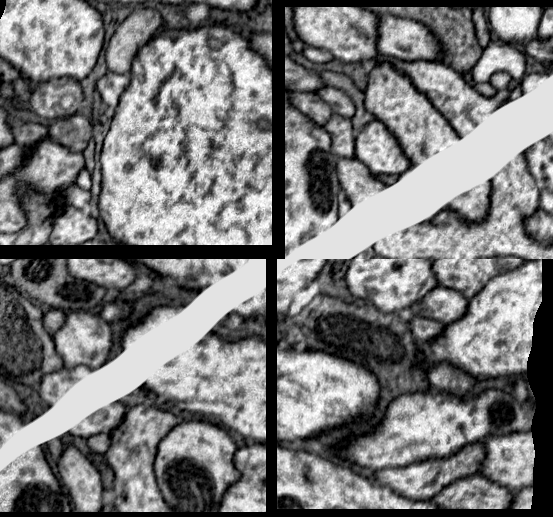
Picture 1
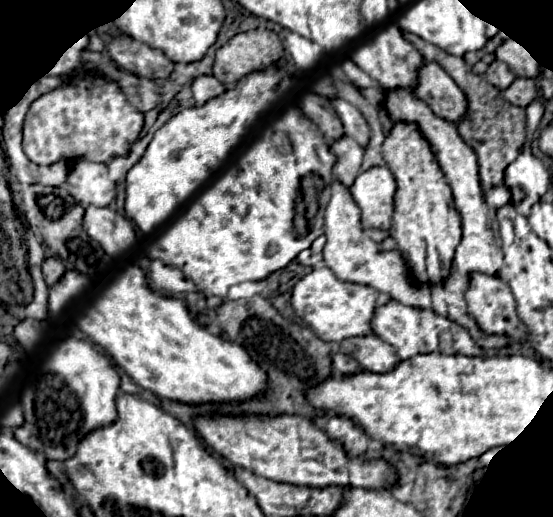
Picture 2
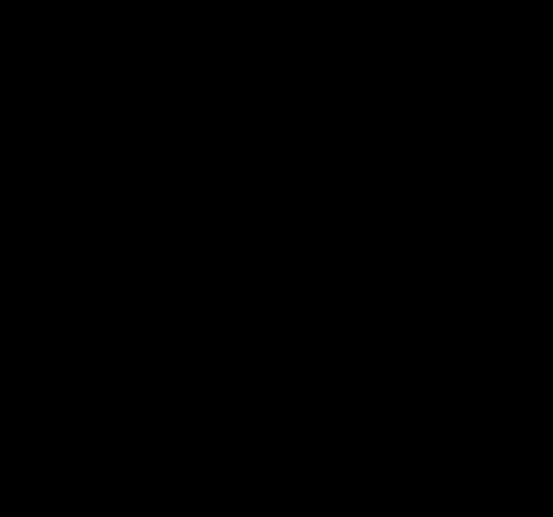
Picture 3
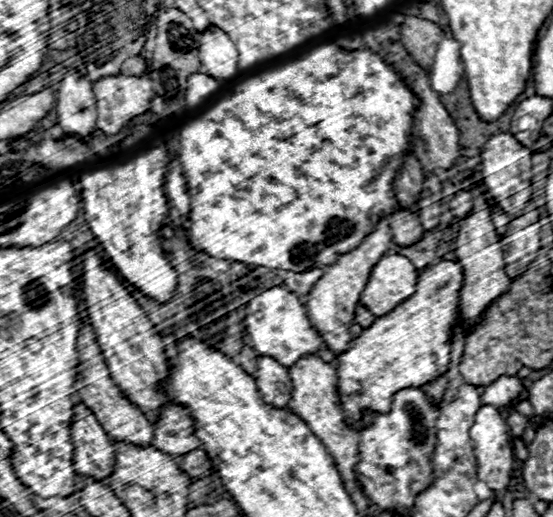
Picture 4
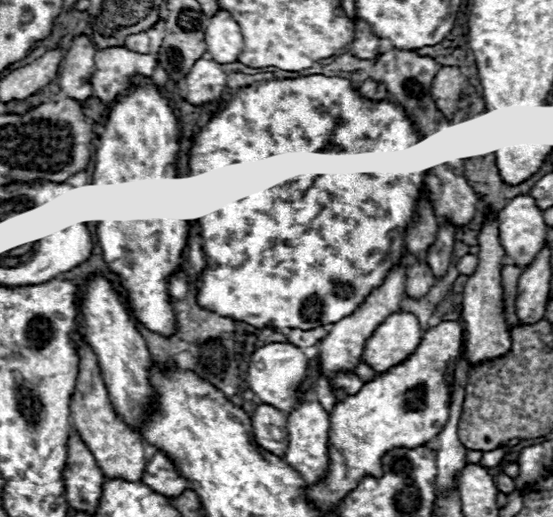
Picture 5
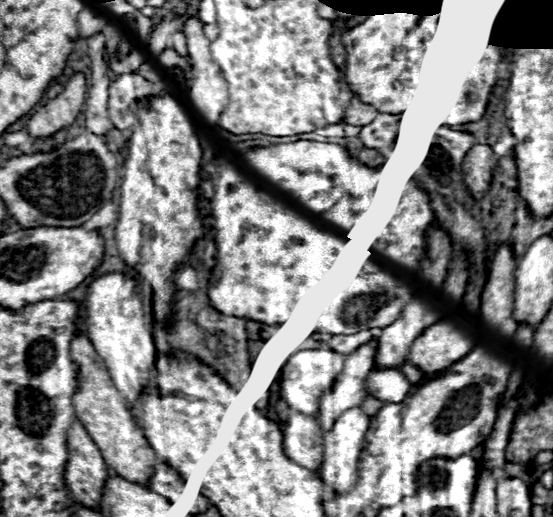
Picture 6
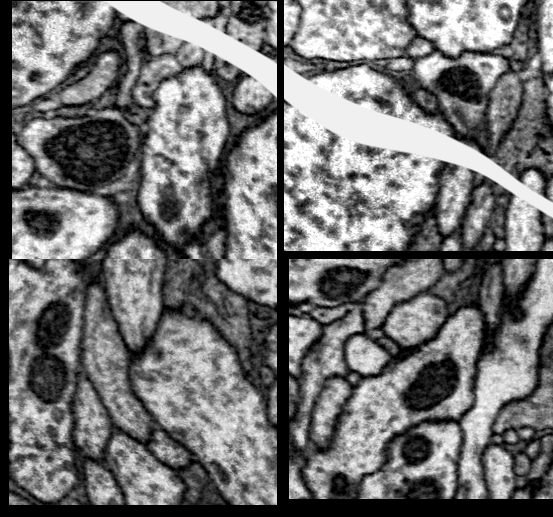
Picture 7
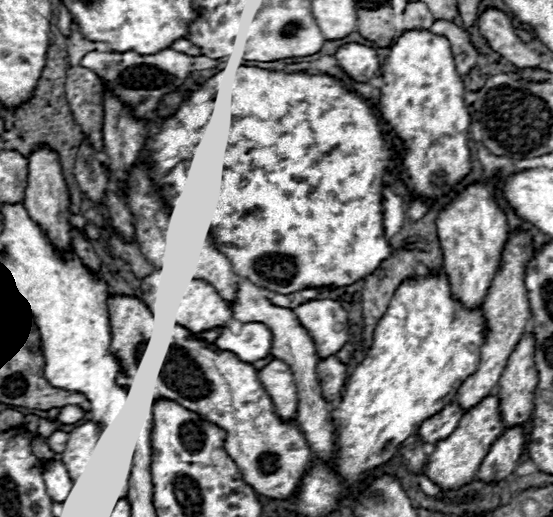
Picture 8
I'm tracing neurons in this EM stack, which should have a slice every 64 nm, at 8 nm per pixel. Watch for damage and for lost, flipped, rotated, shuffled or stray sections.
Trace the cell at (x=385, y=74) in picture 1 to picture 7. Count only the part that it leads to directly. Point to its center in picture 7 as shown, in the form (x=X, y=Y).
(x=434, y=383)

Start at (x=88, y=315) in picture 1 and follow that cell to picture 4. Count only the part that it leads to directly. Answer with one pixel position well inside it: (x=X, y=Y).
(x=117, y=100)

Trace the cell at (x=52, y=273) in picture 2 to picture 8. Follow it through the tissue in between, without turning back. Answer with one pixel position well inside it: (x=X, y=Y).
(x=416, y=16)

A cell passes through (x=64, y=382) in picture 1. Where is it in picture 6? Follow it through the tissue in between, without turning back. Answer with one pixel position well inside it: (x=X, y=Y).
(x=97, y=119)

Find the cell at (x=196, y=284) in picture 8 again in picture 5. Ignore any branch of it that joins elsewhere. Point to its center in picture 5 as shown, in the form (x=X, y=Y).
(x=397, y=338)

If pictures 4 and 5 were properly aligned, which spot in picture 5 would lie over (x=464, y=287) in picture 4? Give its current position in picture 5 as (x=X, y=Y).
(x=468, y=347)

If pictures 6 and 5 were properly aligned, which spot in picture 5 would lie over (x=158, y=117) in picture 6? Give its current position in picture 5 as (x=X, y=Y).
(x=137, y=86)

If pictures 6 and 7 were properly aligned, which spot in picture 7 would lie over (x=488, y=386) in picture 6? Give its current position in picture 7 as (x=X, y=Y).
(x=464, y=368)

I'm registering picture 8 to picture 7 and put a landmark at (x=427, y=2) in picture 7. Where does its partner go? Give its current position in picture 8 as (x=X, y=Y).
(x=167, y=0)

